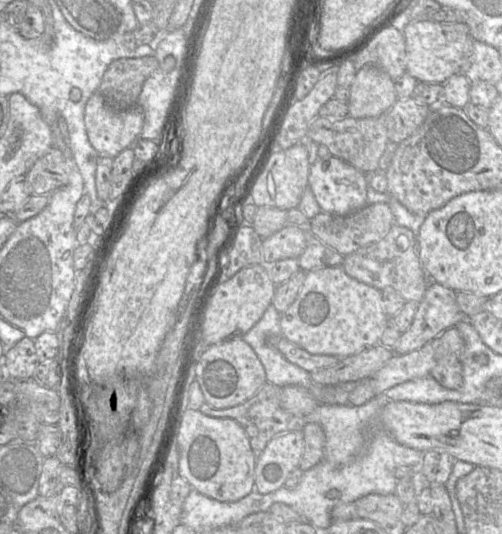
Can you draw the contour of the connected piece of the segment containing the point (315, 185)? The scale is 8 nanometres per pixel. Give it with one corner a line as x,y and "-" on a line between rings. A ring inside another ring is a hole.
317,156
316,161
310,165
308,186
321,210
328,214
347,215
368,205
365,173
338,157

